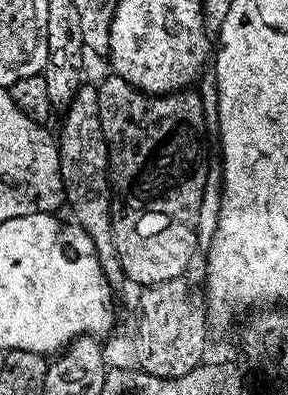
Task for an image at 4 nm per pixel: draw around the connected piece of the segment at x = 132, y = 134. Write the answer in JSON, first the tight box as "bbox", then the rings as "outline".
{"bbox":[97,75,206,287],"outline":[[[109,75],[97,86],[98,102],[100,103],[100,127],[104,131],[104,139],[110,156],[110,187],[112,200],[110,203],[110,222],[114,224],[114,242],[116,243],[116,255],[120,259],[123,278],[128,282],[135,281],[138,287],[164,283],[164,279],[176,279],[183,276],[198,249],[198,220],[202,217],[202,200],[206,197],[206,116],[202,106],[202,98],[194,91],[179,91],[176,93],[164,93],[151,95],[141,93],[127,83],[123,77]]]}

